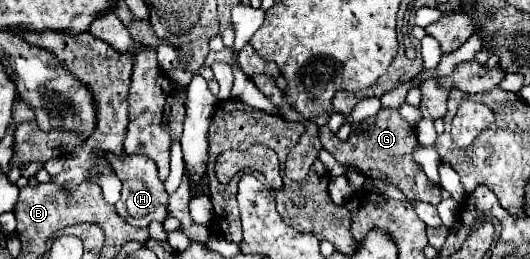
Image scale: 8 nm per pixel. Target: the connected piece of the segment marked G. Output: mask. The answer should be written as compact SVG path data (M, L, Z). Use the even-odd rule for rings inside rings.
M382 107L374 117L362 121L362 133L350 133L346 141L340 141L326 125L320 127L320 143L322 147L334 155L334 159L346 167L360 171L368 179L388 179L396 185L404 195L416 201L426 201L432 205L440 203L440 187L432 187L422 167L412 159L416 149L416 133L414 127L400 117L398 111Z

